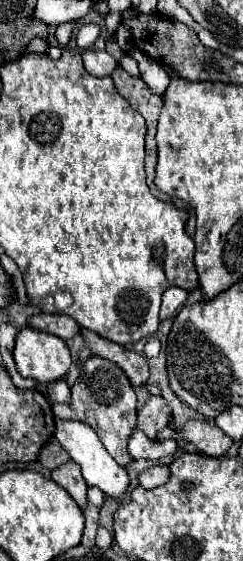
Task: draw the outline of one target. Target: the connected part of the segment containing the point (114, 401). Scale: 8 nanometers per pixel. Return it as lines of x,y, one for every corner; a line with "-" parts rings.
97,355
85,361
83,371
85,377
79,377
71,387
69,405
53,405
55,419
73,419
89,425
97,433
109,455
115,457
123,467
127,467
135,461
127,451
127,441
137,429
137,397
129,383
129,377
117,363

